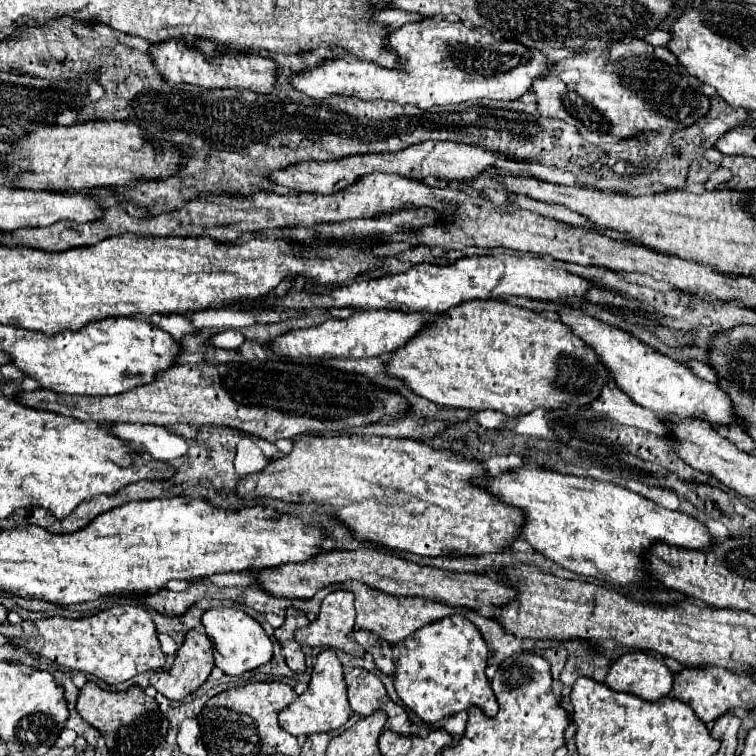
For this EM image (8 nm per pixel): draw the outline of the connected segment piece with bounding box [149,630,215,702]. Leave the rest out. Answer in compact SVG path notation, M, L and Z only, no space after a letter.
M189 630L183 646L177 650L175 662L167 672L151 674L151 686L169 700L183 700L193 694L209 678L215 668L213 644L207 634Z

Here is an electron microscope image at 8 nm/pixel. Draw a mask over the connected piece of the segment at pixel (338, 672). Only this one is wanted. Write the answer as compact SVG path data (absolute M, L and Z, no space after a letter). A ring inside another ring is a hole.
M323 650L317 656L313 676L309 682L309 690L301 694L293 704L279 712L279 726L293 736L309 736L313 732L333 732L345 726L349 716L353 714L347 700L347 684L343 676L343 666L333 650Z

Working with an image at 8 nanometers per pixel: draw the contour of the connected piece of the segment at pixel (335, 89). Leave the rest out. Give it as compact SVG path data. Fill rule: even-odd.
M425 18L391 30L387 44L397 52L395 68L383 68L347 54L337 60L323 60L311 70L291 74L291 84L297 92L315 100L343 94L365 100L413 104L427 110L437 104L457 104L479 98L517 100L531 90L533 78L541 76L543 70L551 66L539 50L525 48L517 42L497 42L493 34L469 28L463 22Z

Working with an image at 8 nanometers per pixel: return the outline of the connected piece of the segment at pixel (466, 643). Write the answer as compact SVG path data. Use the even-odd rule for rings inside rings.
M453 614L429 626L423 626L421 630L417 630L417 634L395 646L361 628L355 628L351 632L351 638L373 654L379 670L393 676L399 698L423 722L439 722L447 716L467 710L473 704L481 706L481 710L485 710L485 714L489 716L497 714L499 706L491 690L491 682L485 676L489 648L479 628L461 614Z

